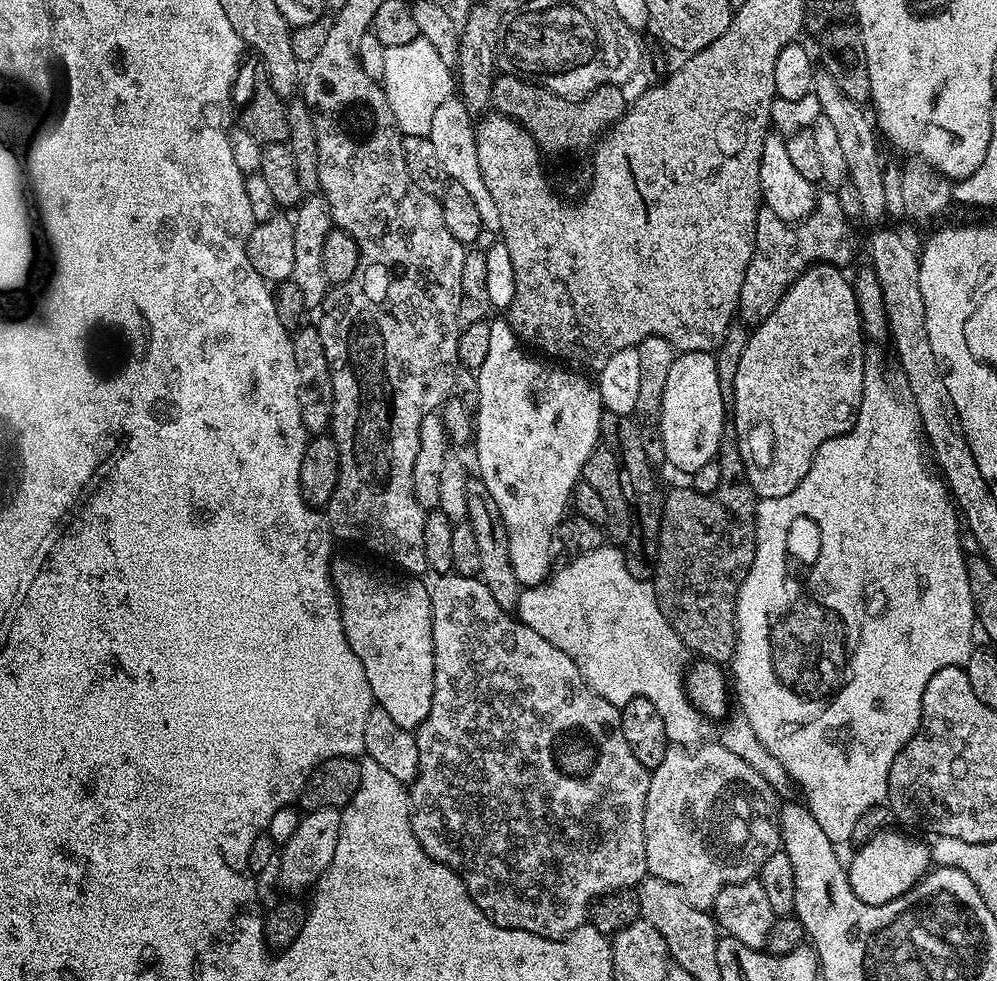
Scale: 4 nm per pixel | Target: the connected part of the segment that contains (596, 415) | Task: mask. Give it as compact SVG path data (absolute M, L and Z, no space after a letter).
M504 318L491 321L490 350L482 366L475 369L475 374L478 378L478 398L474 401L474 445L476 464L480 467L478 479L486 486L486 490L490 490L494 502L498 502L502 522L506 522L514 578L518 578L525 589L534 588L545 583L553 571L552 528L559 526L560 519L561 524L565 519L564 511L569 511L572 489L581 479L586 458L590 458L601 439L600 389L579 371L557 366L539 355L529 354L522 347L516 331Z

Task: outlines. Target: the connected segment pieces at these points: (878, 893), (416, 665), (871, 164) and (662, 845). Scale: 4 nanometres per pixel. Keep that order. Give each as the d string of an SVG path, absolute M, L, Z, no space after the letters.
M881 830L872 833L859 845L860 848L852 856L852 861L847 861L846 871L848 881L858 894L858 898L867 904L885 904L910 890L921 880L924 873L929 871L929 845L915 840L907 831L892 832Z
M337 555L332 561L332 584L336 587L336 597L340 603L340 613L342 614L342 626L346 630L346 642L350 642L350 650L354 650L354 654L358 654L358 662L362 662L362 666L366 670L366 682L370 682L370 690L372 691L373 701L379 707L386 710L386 714L390 714L390 718L394 718L394 722L398 722L398 726L409 730L415 730L420 727L420 723L426 718L426 714L430 714L430 702L434 698L434 638L432 637L432 607L430 606L430 588L427 583L423 584L420 578L400 578L404 580L391 580L388 576L379 576L372 568L363 568L356 560L351 560L348 556Z
M817 74L812 83L812 91L815 92L823 119L834 126L838 134L838 146L842 146L842 158L846 158L847 179L856 186L858 198L861 199L861 213L868 220L884 220L886 201L885 187L883 186L883 172L885 165L880 162L880 148L878 141L878 129L873 117L864 113L865 109L856 104L842 90L838 90L838 82L826 74Z
M701 742L695 746L672 744L666 750L666 758L651 769L648 777L646 810L644 811L644 841L646 842L646 866L648 875L657 876L678 886L690 902L690 906L711 909L718 894L726 886L755 880L770 854L781 851L780 810L781 797L738 754L734 754L723 742Z

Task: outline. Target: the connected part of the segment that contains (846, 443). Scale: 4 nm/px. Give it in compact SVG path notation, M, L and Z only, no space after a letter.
M869 351L864 361L862 402L856 415L856 421L852 424L852 429L840 436L835 436L826 442L822 442L822 446L818 450L818 454L814 458L814 462L810 466L806 478L802 478L802 482L798 482L798 486L794 486L794 490L790 490L790 494L786 494L782 498L766 498L757 503L756 553L754 554L754 562L750 566L746 578L740 584L740 589L736 595L736 653L734 653L730 661L730 676L734 681L735 697L737 694L740 698L740 706L742 708L740 710L744 719L750 722L754 734L758 734L758 740L762 742L762 746L766 746L766 750L770 750L770 754L774 754L774 758L778 758L778 762L782 762L782 766L786 766L788 776L791 777L793 783L804 791L805 797L803 796L803 799L806 801L808 809L814 814L814 818L818 818L818 826L822 826L822 830L826 830L826 838L830 838L833 845L836 846L840 846L843 840L846 840L846 842L852 840L854 822L858 822L858 818L862 818L864 812L877 802L887 801L890 766L894 762L896 755L902 750L902 746L906 742L910 742L910 738L915 732L920 731L922 694L926 694L926 682L930 682L930 678L934 678L934 674L938 674L938 670L942 670L946 666L967 665L970 654L974 651L972 631L977 631L978 628L976 607L972 604L972 595L970 594L970 578L966 574L966 566L968 565L966 551L964 552L963 546L960 545L962 520L948 491L947 483L930 467L930 460L926 455L925 445L922 443L920 413L917 412L916 406L912 403L911 399L903 391L901 392L896 388L880 388L880 356L876 352Z

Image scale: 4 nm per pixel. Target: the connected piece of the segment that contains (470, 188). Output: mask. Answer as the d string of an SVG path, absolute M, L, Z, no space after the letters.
M453 94L438 106L430 121L428 135L430 142L434 142L434 151L438 153L438 159L442 162L442 170L446 170L449 181L464 187L474 198L478 205L478 214L482 217L482 226L485 233L496 234L500 230L500 219L498 218L498 205L490 190L486 190L486 182L482 178L482 170L478 166L478 146L476 145L476 126L474 117L467 112L464 101L459 95Z

